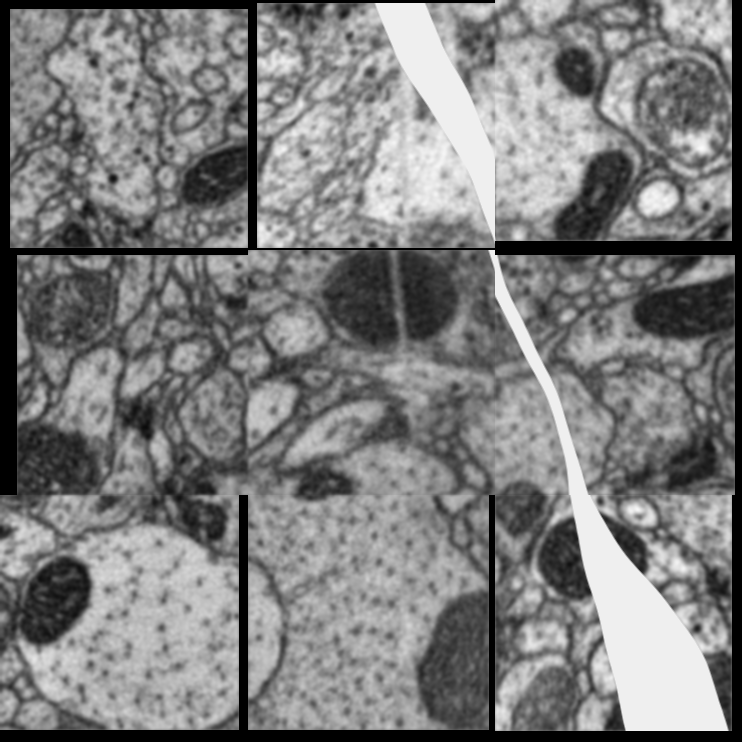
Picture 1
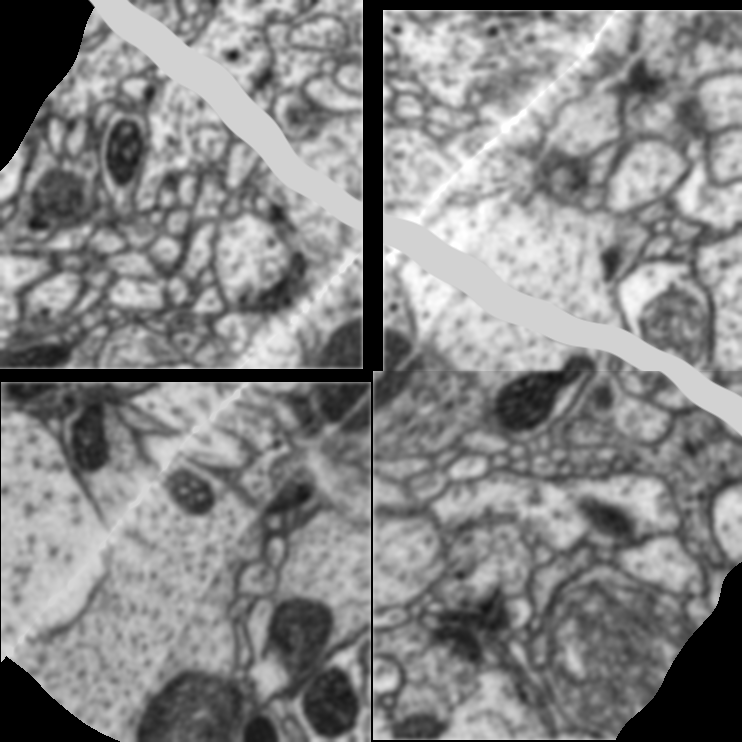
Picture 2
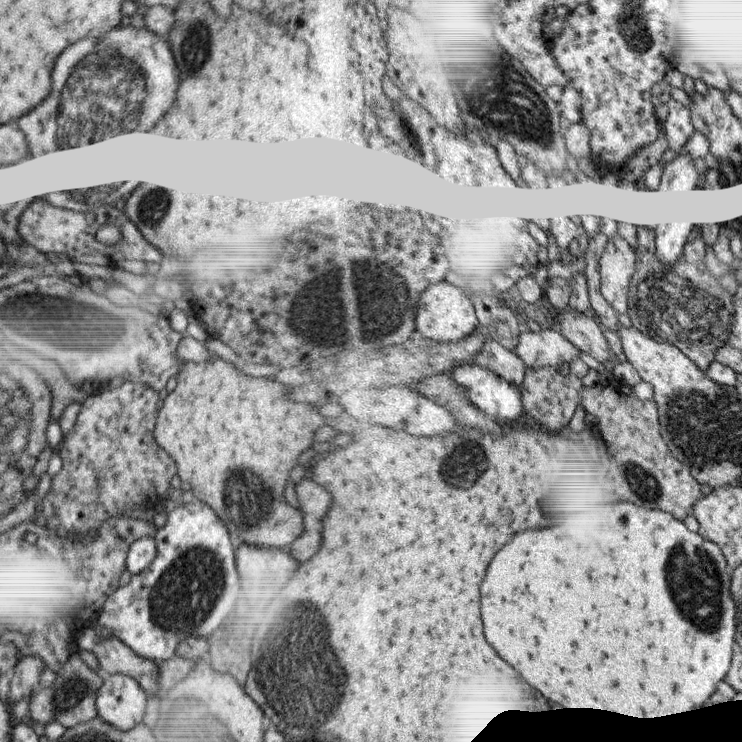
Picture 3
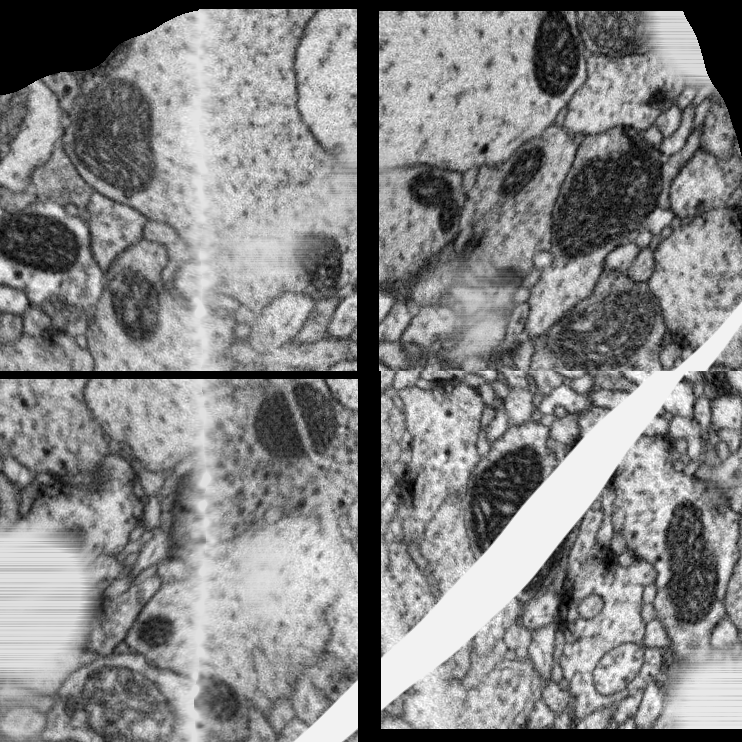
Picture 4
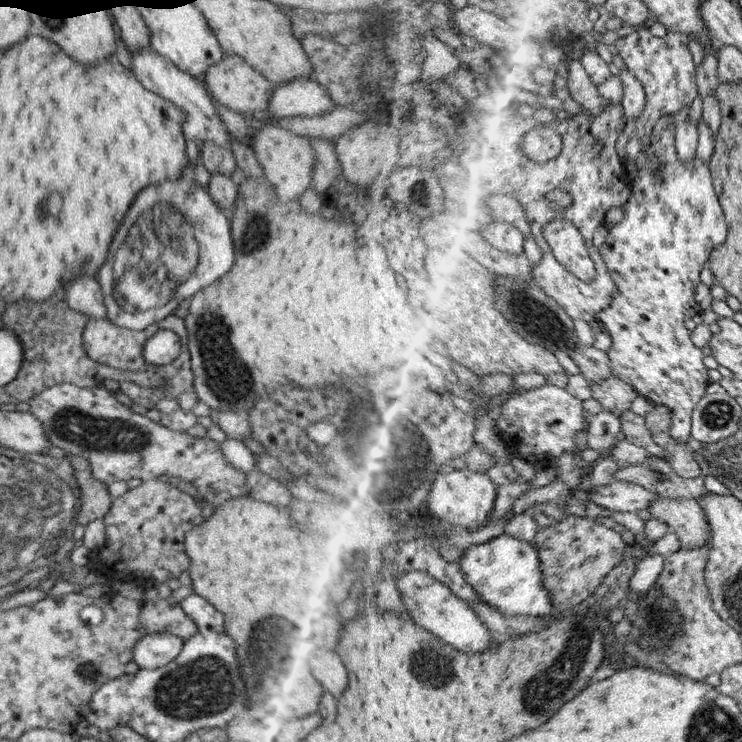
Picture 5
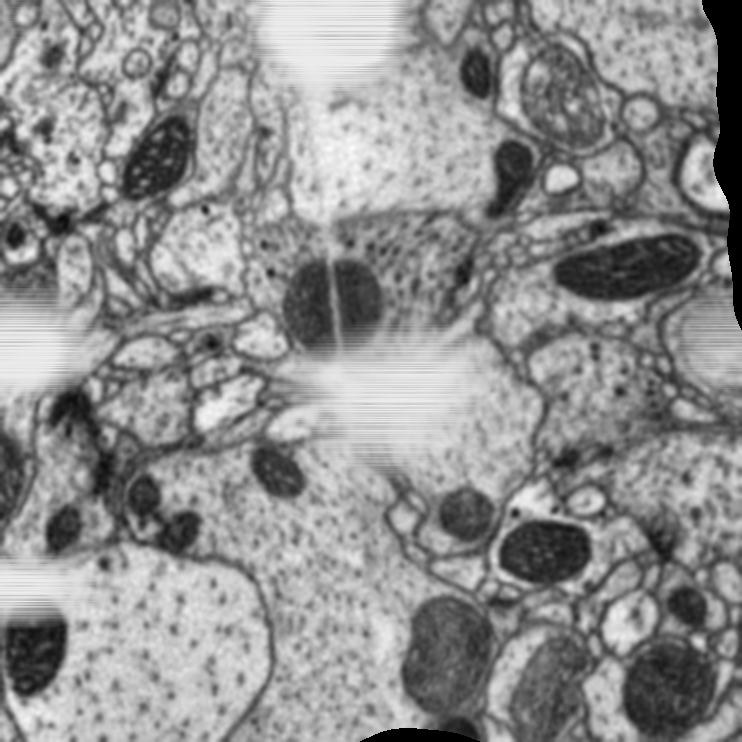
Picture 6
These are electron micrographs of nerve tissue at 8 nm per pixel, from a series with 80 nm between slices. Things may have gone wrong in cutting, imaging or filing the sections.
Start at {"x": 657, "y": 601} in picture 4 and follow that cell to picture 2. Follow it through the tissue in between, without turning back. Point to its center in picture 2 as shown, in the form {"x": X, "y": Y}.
{"x": 192, "y": 117}

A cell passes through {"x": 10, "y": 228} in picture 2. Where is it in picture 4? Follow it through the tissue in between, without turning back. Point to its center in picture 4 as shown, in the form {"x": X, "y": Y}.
{"x": 611, "y": 338}

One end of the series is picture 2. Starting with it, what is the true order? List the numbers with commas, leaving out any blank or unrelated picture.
2, 5, 1, 6, 3, 4

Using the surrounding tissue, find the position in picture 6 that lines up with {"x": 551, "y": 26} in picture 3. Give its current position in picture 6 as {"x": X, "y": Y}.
{"x": 114, "y": 105}

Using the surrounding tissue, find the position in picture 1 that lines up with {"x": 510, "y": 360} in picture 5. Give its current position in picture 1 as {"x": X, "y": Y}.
{"x": 238, "y": 217}

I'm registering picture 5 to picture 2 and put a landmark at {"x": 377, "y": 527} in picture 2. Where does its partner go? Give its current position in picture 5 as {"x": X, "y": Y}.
{"x": 272, "y": 539}

